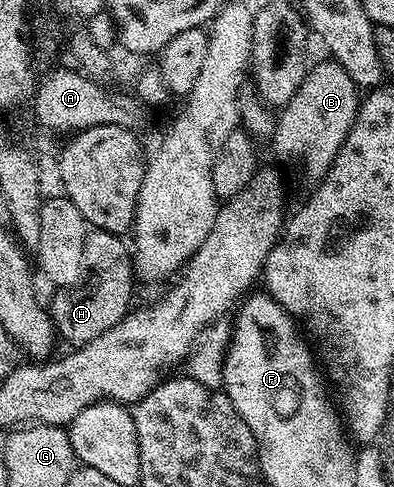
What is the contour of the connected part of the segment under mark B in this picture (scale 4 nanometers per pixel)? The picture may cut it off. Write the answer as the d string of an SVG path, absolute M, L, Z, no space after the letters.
M324 61L318 66L317 63L310 65L305 71L299 92L295 92L288 105L280 109L271 131L274 152L281 158L297 158L306 176L312 180L324 178L331 168L339 148L349 135L359 105L359 88L351 76L347 76L337 62Z

